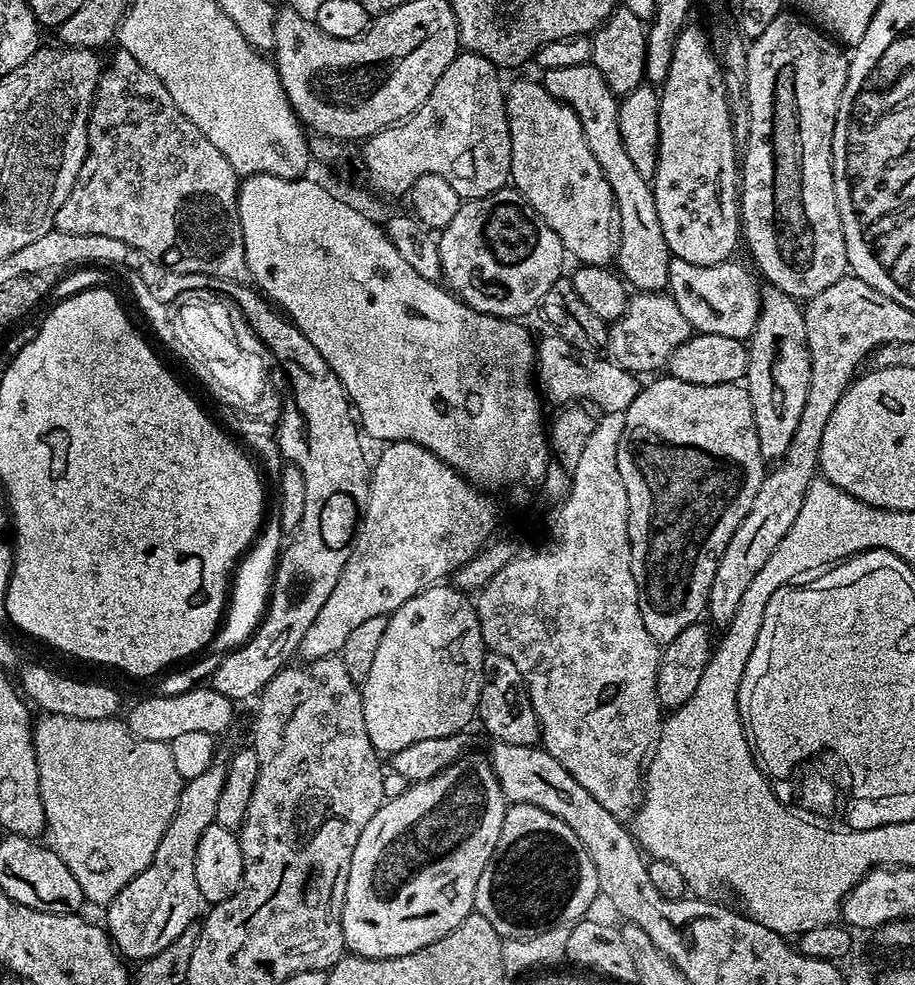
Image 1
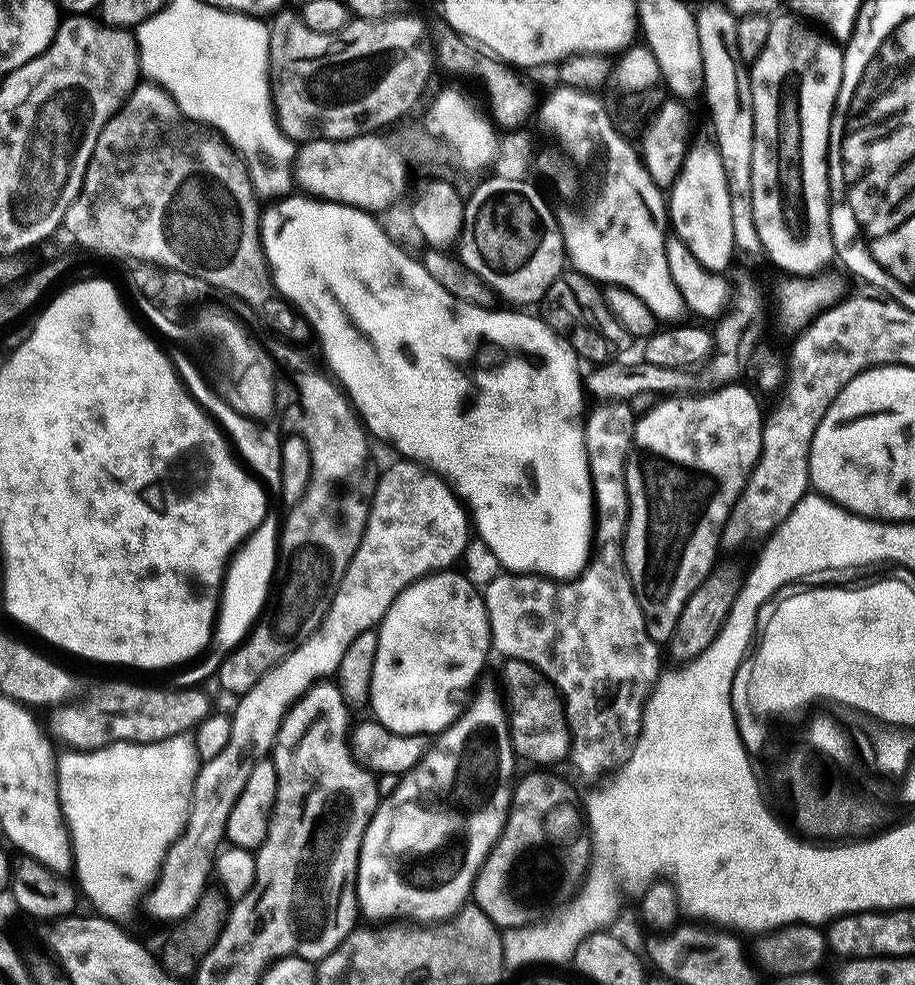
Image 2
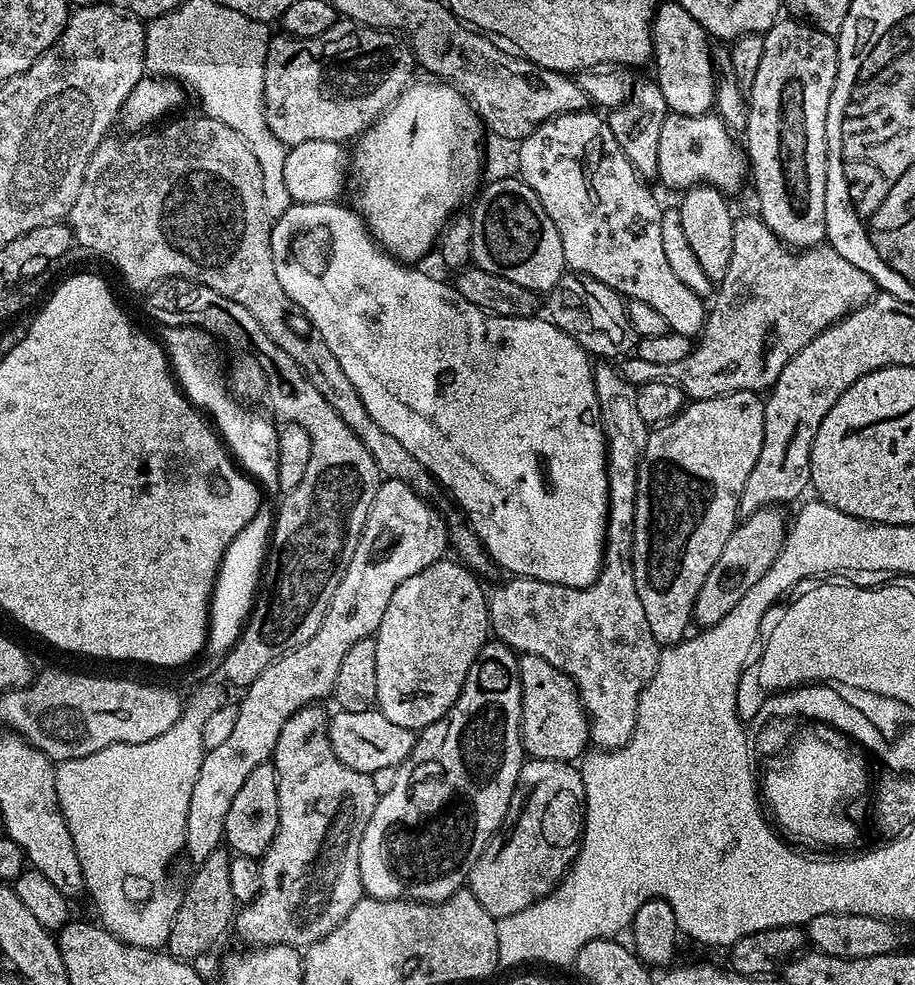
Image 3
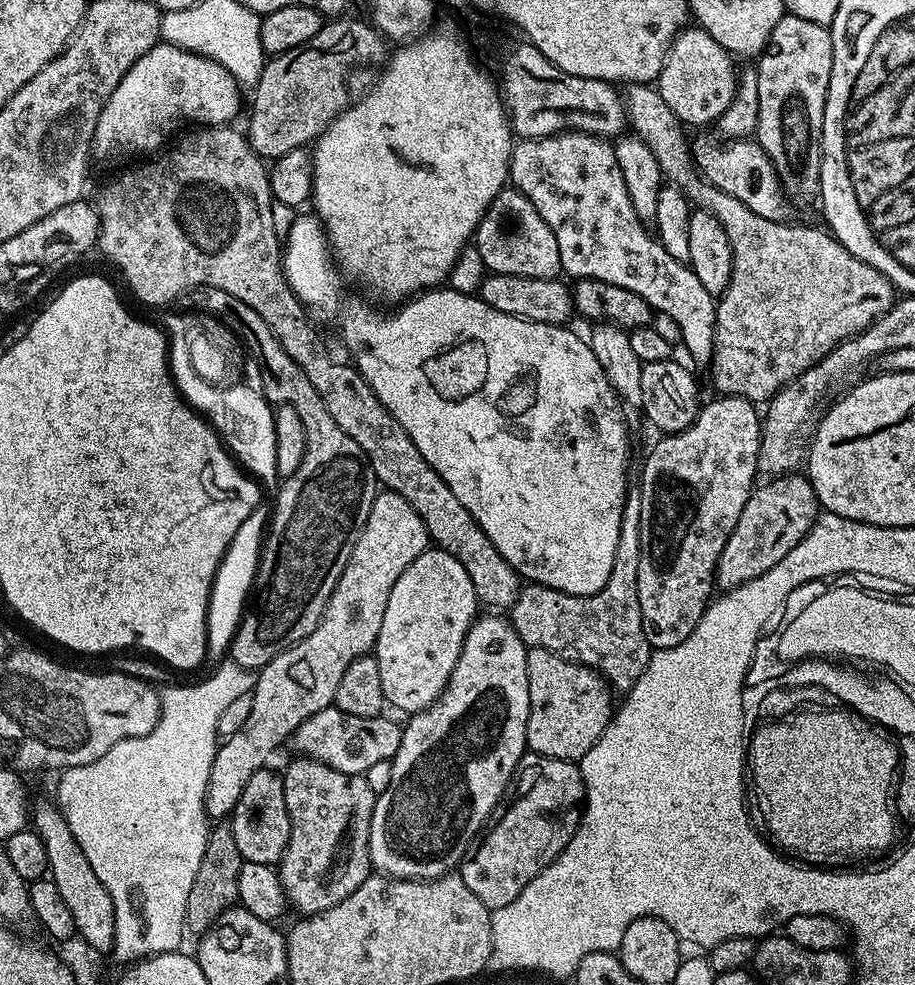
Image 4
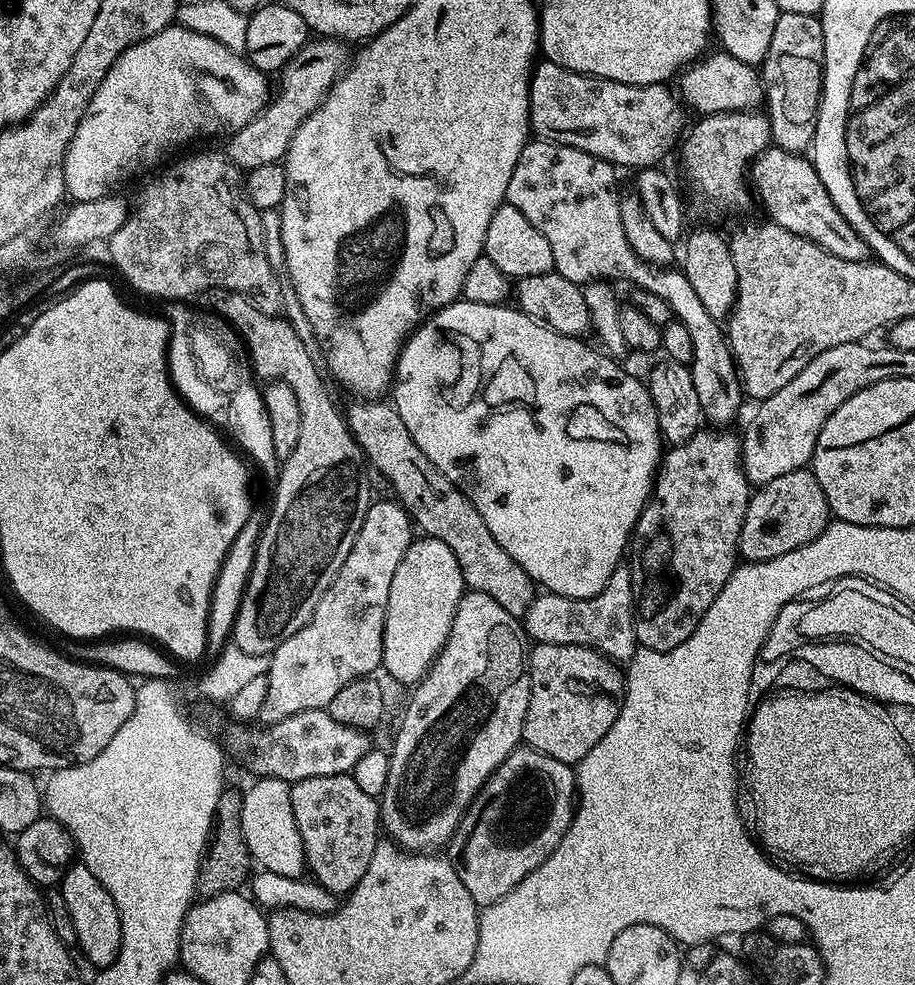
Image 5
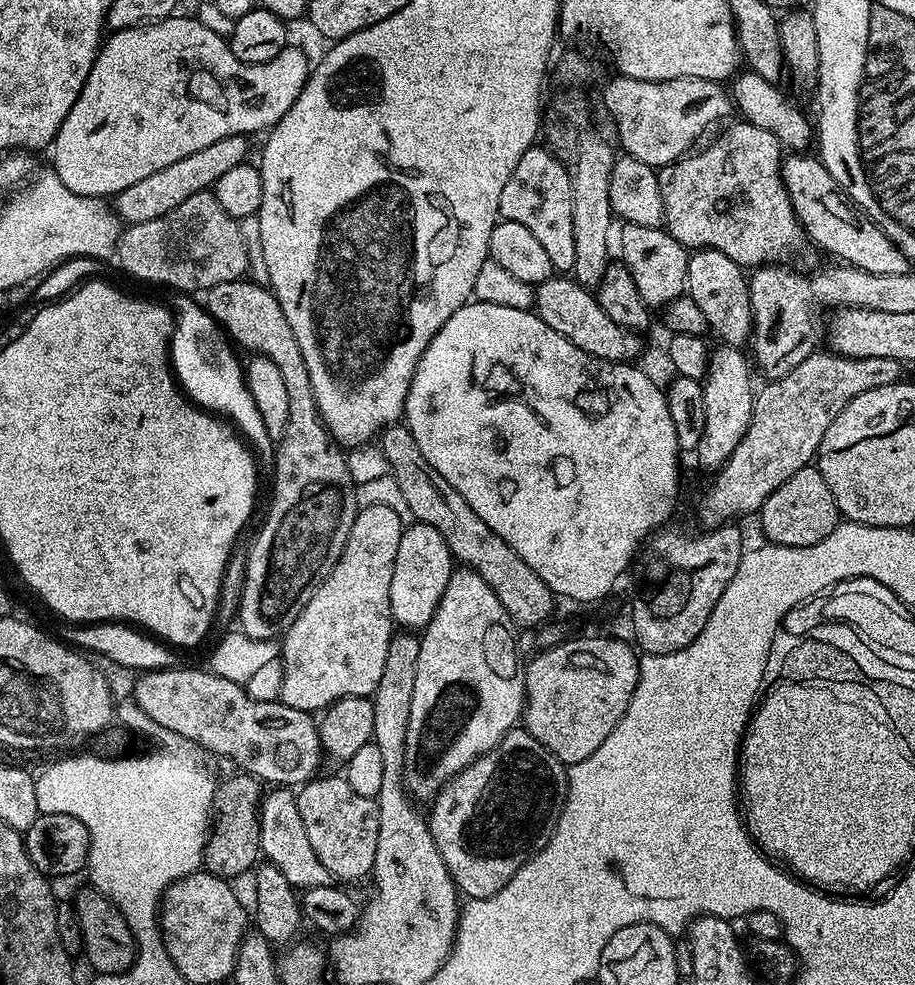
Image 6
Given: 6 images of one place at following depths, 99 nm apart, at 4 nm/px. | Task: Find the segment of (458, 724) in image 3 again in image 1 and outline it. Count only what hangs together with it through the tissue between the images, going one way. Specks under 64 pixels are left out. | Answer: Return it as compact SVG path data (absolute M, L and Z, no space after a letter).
M457 762L449 768L443 768L438 775L429 780L417 780L409 783L405 792L400 792L396 797L385 799L383 806L366 822L366 830L362 830L362 838L358 838L358 846L354 846L354 858L350 862L350 878L346 882L346 898L342 906L342 930L344 931L344 947L349 953L385 960L395 956L414 954L414 950L422 950L430 946L430 942L438 942L446 934L450 934L467 916L473 915L476 907L476 891L478 890L478 878L482 878L482 870L496 855L498 838L502 834L502 822L506 811L506 801L500 783L496 777L496 771L491 763L464 764Z

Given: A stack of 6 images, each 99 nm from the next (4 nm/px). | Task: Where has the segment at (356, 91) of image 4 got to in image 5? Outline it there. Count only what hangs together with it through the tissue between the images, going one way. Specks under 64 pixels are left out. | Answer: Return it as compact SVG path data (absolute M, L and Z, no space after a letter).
M316 38L304 45L278 73L280 85L275 85L262 111L246 126L227 137L226 155L237 168L251 170L267 164L279 164L288 152L290 142L302 122L328 95L340 73L350 60L349 45L335 38Z

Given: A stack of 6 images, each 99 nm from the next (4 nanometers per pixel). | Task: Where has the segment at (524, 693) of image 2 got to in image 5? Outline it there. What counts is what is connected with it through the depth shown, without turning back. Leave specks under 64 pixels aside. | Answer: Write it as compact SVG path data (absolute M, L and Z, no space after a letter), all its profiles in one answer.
M536 644L526 656L530 702L524 719L523 743L563 764L579 764L602 734L614 726L624 698L626 676L593 648L573 644Z

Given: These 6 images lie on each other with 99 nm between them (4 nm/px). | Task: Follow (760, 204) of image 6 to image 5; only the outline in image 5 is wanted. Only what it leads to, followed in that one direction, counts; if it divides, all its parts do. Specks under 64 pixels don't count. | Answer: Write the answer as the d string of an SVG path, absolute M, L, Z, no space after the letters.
M760 110L715 112L709 116L701 115L697 120L700 121L693 126L692 133L690 128L682 140L684 172L689 182L718 207L728 212L746 211L752 200L754 204L748 177L752 161L772 144L772 127L767 115Z

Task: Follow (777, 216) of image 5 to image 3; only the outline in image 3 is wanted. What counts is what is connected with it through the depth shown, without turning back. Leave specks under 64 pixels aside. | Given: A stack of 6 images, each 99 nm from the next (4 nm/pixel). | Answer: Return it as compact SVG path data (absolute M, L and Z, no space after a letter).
M715 111L705 116L678 116L668 114L662 122L661 137L658 138L658 180L672 188L676 180L689 176L692 182L703 182L717 188L719 192L736 192L750 176L750 161L745 149L736 145L728 134L729 125Z

